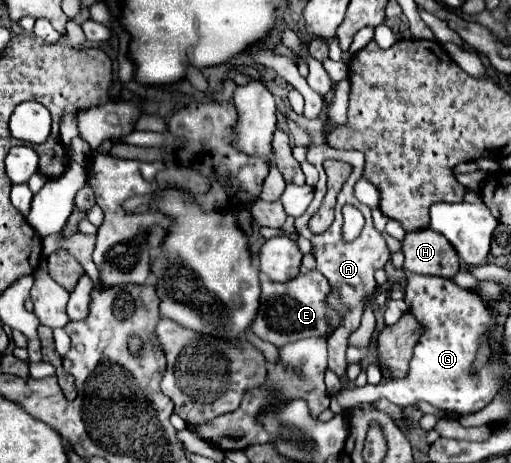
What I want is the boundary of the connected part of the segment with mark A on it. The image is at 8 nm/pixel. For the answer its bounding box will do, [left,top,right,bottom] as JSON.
[295,144,391,376]

